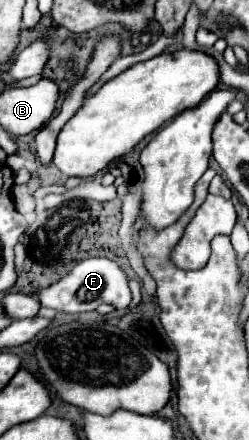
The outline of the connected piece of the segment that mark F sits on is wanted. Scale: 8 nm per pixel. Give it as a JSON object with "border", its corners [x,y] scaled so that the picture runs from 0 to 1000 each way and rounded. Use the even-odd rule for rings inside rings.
{"border":[[[353,586],[353,591],[313,595],[289,609],[289,618],[273,618],[249,636],[145,664],[145,677],[161,695],[217,700],[233,709],[273,709],[273,714],[361,709],[361,705],[386,705],[418,686],[450,691],[458,700],[506,700],[530,686],[514,627],[482,614],[482,605],[458,591],[434,591],[434,586]]]}

